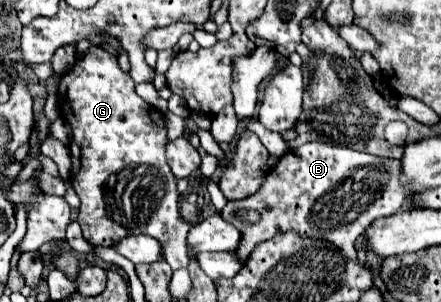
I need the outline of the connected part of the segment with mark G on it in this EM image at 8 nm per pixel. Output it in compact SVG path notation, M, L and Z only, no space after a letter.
M92 46L84 52L84 56L68 70L58 88L58 100L62 106L62 116L70 122L72 142L70 142L70 182L80 198L80 216L78 224L82 228L84 238L92 246L114 246L126 236L148 234L162 242L164 258L172 266L172 270L180 270L188 266L186 252L186 236L190 226L180 220L178 212L178 192L176 178L166 164L166 122L164 114L146 104L136 92L130 74L124 74L118 66L116 56L106 52L100 46Z

